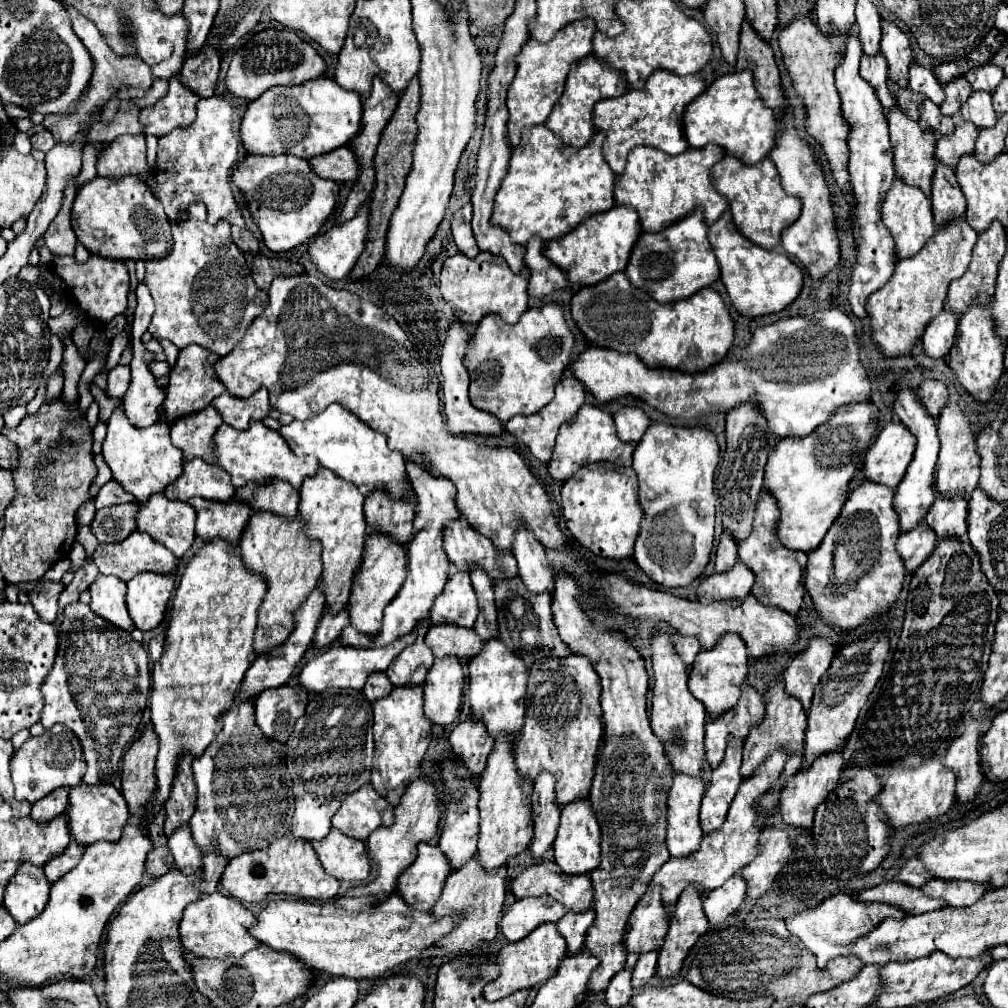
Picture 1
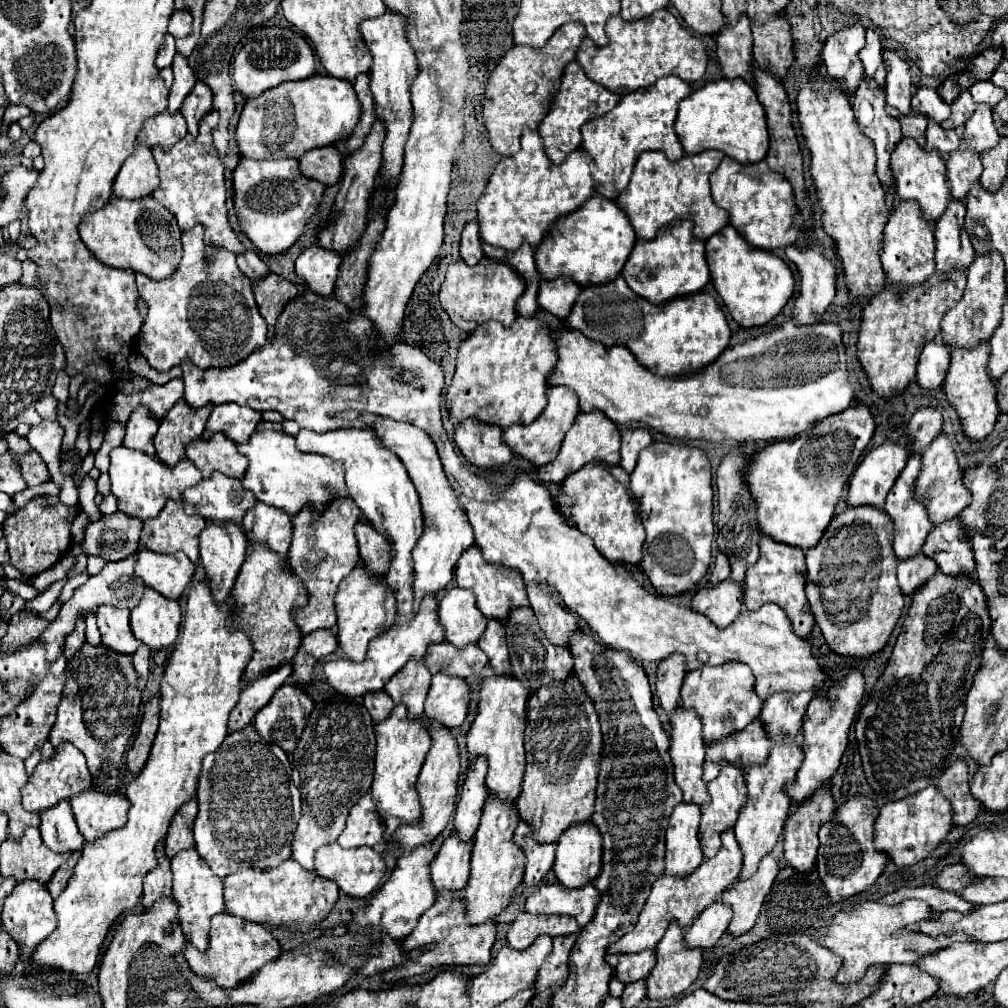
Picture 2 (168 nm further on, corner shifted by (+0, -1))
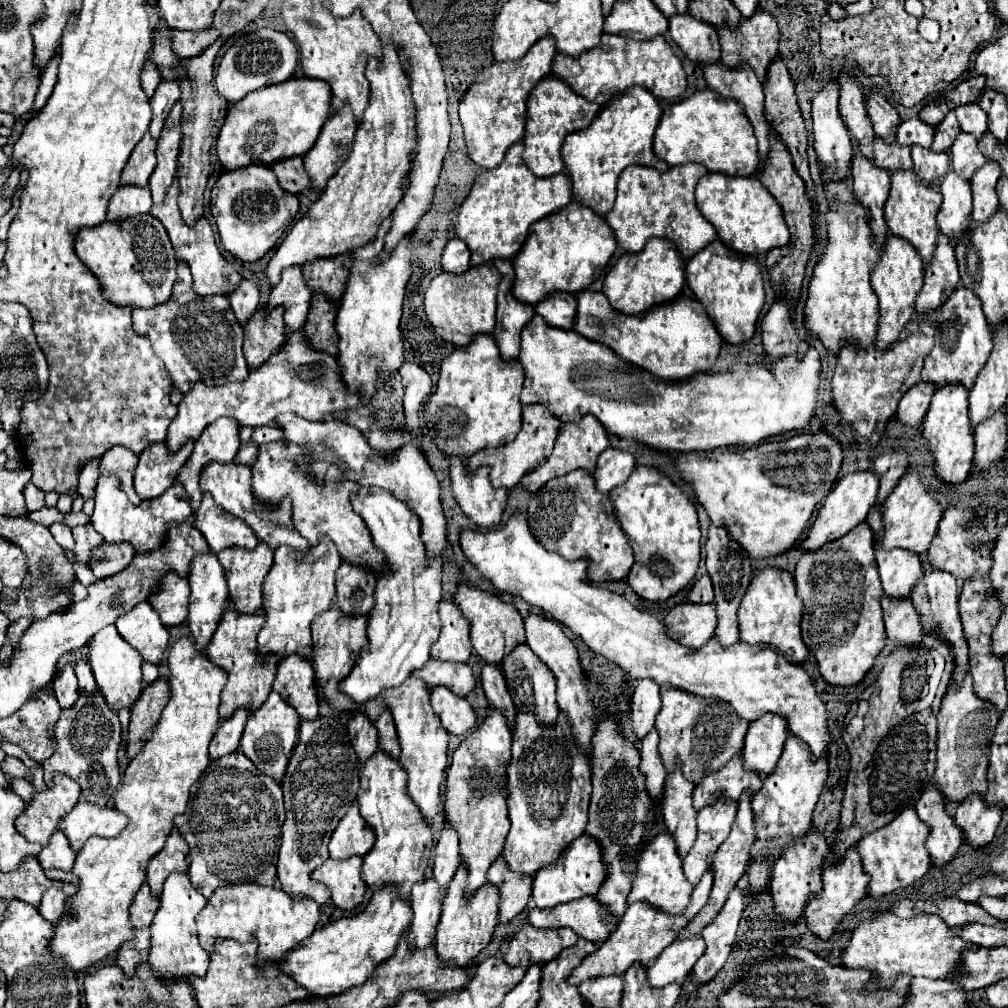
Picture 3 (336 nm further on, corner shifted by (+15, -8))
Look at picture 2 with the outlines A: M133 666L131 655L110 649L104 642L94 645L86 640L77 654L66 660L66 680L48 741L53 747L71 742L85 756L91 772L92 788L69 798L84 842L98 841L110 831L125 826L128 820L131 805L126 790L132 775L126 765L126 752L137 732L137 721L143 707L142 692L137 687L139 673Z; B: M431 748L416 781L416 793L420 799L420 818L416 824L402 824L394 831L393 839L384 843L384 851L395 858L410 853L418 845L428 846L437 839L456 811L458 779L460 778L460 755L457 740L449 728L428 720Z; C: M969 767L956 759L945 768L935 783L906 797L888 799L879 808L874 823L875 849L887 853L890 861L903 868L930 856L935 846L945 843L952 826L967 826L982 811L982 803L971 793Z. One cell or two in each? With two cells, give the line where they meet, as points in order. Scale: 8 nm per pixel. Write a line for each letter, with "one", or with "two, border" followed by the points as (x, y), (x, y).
A: two, border (91, 788), (99, 792), (118, 793), (125, 796)
B: one
C: two, border (935, 783), (938, 790), (950, 804), (953, 825)

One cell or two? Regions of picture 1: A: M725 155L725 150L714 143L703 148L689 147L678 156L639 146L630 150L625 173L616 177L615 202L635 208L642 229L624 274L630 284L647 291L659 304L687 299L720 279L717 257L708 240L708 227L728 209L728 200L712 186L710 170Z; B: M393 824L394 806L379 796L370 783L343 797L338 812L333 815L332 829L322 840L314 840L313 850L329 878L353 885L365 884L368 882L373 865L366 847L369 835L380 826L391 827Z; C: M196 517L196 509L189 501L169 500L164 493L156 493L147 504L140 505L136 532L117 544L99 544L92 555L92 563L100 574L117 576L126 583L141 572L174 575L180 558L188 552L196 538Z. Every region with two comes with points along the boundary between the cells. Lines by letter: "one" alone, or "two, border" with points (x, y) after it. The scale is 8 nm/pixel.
A: two, border (708, 226), (704, 221), (702, 213), (695, 209), (659, 231), (642, 233)
B: two, border (332, 828), (334, 827), (349, 837), (360, 839), (365, 843)
C: two, border (136, 531), (146, 532), (179, 558)

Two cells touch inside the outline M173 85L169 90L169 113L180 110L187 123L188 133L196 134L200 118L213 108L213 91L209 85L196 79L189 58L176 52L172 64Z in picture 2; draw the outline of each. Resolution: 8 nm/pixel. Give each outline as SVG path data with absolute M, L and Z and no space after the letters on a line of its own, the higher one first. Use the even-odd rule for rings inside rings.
M177 52L174 56L172 72L174 81L169 90L166 111L173 114L176 113L177 110L180 110L184 97L193 90L193 86L198 79L196 79L195 72L191 69L189 58Z
M196 81L193 90L183 99L180 112L185 117L188 133L196 134L200 118L213 108L213 91L203 81Z

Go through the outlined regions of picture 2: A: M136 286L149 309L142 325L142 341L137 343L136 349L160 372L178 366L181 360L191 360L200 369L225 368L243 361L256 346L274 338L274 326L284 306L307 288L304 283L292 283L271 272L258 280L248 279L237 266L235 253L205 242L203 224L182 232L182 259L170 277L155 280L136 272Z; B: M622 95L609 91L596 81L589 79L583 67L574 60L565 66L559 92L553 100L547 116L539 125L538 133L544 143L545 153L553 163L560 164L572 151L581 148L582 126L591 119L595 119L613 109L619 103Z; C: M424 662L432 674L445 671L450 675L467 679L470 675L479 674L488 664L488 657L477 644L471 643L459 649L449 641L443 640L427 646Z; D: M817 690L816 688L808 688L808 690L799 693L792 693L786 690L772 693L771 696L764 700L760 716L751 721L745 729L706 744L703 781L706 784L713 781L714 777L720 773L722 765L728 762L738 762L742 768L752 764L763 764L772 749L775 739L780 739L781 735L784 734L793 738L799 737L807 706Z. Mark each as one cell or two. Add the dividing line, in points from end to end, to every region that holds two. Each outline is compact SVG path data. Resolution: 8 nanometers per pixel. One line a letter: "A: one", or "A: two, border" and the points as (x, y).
A: two, border (253, 281), (250, 284), (251, 291), (256, 306), (266, 322), (268, 339)
B: one
C: one
D: two, border (760, 716), (764, 731), (772, 741)

